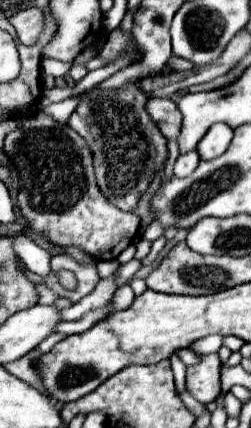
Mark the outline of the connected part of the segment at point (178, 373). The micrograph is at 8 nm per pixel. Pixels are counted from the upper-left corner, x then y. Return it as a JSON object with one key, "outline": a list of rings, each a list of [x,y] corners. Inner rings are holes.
{"outline":[[[174,351],[172,357],[170,357],[170,363],[172,363],[172,371],[174,371],[174,377],[176,377],[176,389],[182,391],[184,389],[184,377],[186,377],[186,365],[180,361],[178,353]]]}

